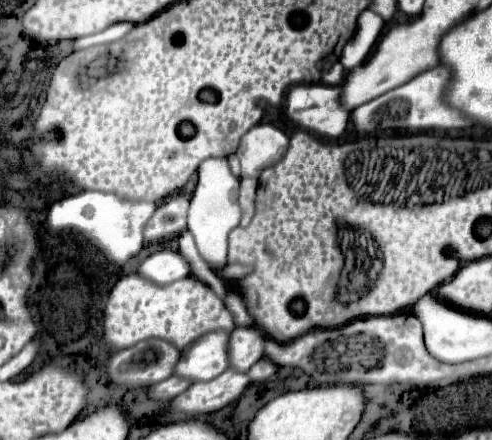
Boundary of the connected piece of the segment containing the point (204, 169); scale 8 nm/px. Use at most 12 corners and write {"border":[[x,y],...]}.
{"border":[[227,158],[199,166],[187,230],[223,268],[239,226],[239,180]]}

